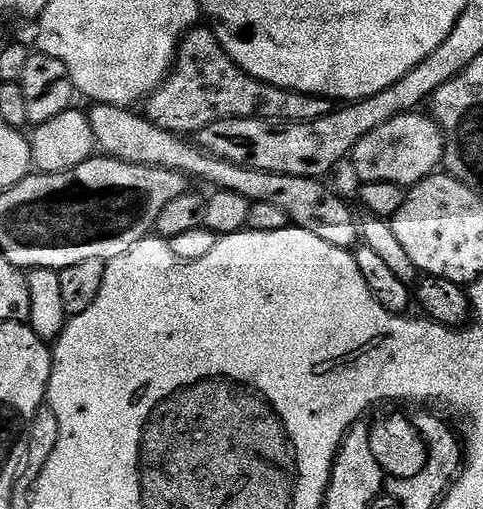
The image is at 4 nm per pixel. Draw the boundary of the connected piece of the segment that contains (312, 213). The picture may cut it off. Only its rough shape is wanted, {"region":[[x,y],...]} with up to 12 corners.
{"region":[[116,104],[89,115],[98,151],[285,210],[329,246],[360,221],[322,179],[209,154]]}

